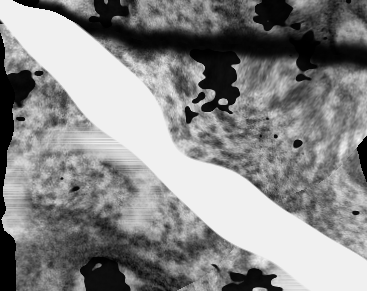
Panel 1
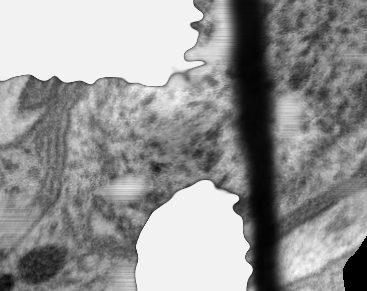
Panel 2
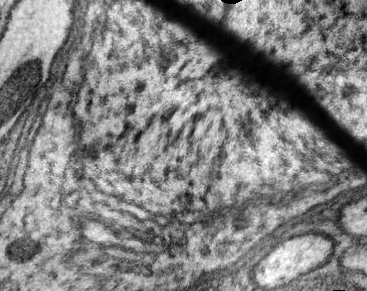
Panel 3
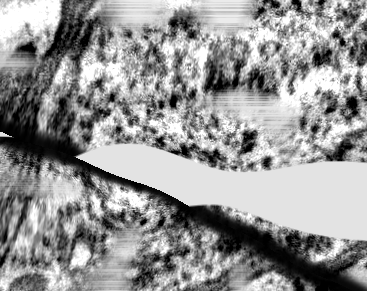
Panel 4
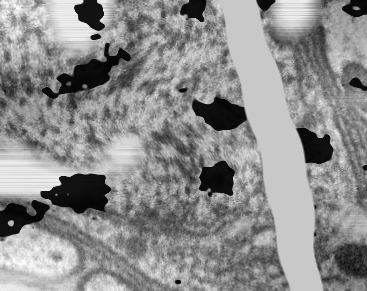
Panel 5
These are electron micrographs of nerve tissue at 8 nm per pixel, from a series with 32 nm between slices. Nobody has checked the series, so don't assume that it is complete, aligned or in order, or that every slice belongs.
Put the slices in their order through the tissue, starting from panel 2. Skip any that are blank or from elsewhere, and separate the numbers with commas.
2, 5, 4, 1, 3

